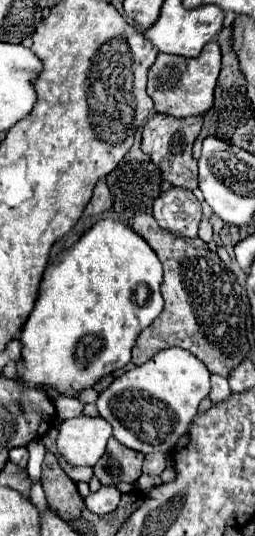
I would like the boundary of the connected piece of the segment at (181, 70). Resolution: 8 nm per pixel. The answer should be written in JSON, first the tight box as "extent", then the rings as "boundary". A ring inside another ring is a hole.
{"extent":[147,41,221,117],"boundary":[[[217,41],[207,43],[207,47],[203,47],[201,55],[195,59],[159,53],[157,61],[149,69],[149,83],[147,83],[147,93],[155,103],[155,111],[173,117],[191,117],[209,111],[213,107],[213,89],[219,77],[219,67],[221,67],[221,51]]]}

